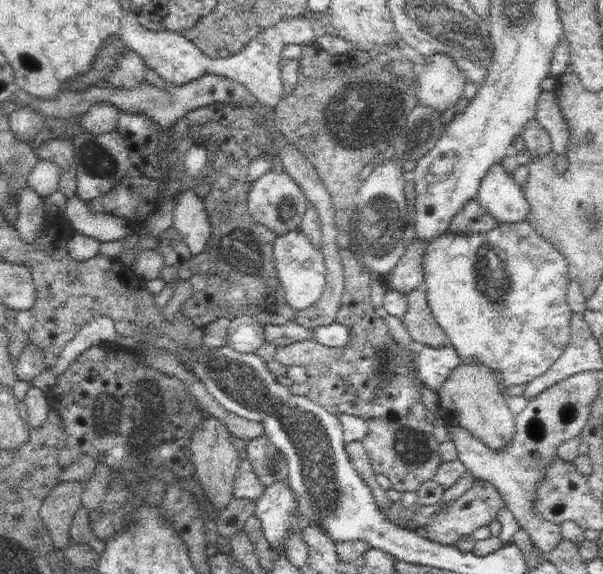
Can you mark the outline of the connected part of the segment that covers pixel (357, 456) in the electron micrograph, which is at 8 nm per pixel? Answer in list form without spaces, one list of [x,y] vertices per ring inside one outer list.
[[[353,441],[353,443],[345,445],[345,451],[349,453],[351,463],[353,463],[355,471],[359,473],[359,477],[371,487],[373,497],[375,497],[375,503],[377,503],[379,509],[385,513],[385,509],[391,507],[391,499],[389,499],[387,491],[383,491],[383,489],[375,483],[375,471],[373,471],[373,467],[371,467],[371,461],[369,461],[369,457],[367,457],[367,451],[363,449],[363,443],[361,443],[361,441]]]

